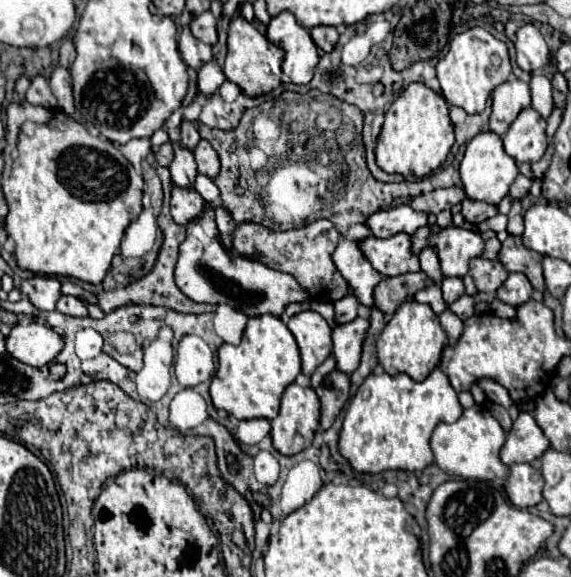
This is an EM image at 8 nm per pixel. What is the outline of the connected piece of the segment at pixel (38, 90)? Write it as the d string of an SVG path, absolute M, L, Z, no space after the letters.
M37 74L31 80L31 86L29 86L25 98L31 104L41 104L41 106L47 106L47 108L55 108L57 106L57 100L55 100L55 96L49 90L49 82L41 74Z

